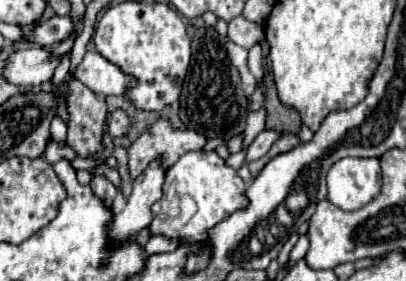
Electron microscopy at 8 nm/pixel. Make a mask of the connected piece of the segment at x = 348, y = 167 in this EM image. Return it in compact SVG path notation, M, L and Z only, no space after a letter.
M343 158L327 174L327 200L341 210L359 210L381 192L377 158Z

